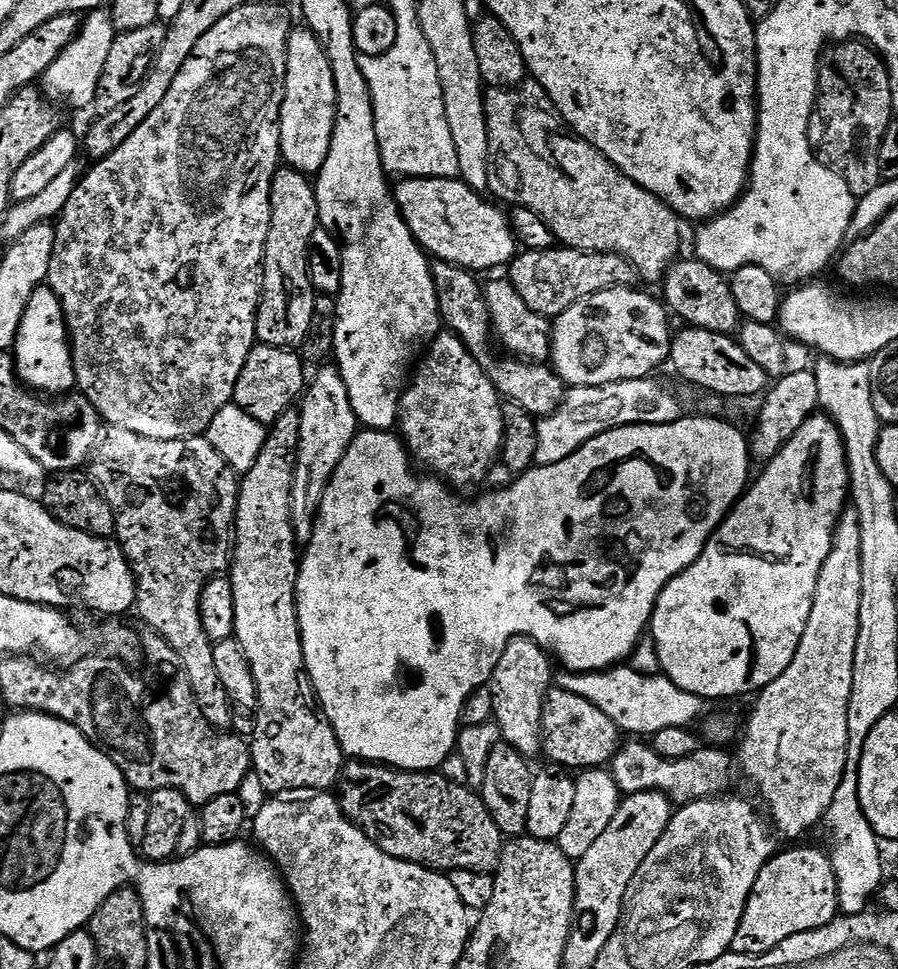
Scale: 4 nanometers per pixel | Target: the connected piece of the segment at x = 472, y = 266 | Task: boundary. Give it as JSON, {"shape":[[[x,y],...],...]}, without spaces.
{"shape":[[[409,176],[401,179],[399,183],[400,185],[395,185],[394,188],[396,204],[400,207],[400,213],[410,234],[420,243],[429,257],[445,264],[456,264],[473,274],[488,272],[491,268],[503,269],[516,259],[518,241],[512,232],[509,217],[503,212],[505,209],[495,203],[487,204],[484,201],[485,197],[467,185],[464,180],[459,178],[447,180],[437,176]]]}

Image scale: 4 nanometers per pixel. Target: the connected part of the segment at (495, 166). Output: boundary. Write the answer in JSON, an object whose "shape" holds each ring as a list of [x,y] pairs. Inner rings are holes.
{"shape":[[[535,82],[529,86],[531,88],[528,93],[499,89],[485,91],[485,118],[488,120],[490,158],[488,186],[491,195],[496,195],[497,201],[505,200],[500,201],[505,205],[519,205],[526,210],[534,210],[534,214],[538,214],[538,218],[542,218],[542,222],[550,226],[550,230],[563,247],[583,252],[618,254],[635,266],[637,277],[641,281],[663,281],[668,275],[669,268],[681,255],[681,217],[673,212],[670,205],[662,203],[654,194],[638,186],[638,182],[626,178],[626,174],[622,174],[622,170],[614,167],[593,144],[581,140],[571,131],[558,130],[555,125],[558,125],[556,119],[558,113],[546,90]],[[520,105],[527,105],[533,109],[524,114],[528,119],[524,124],[524,130],[519,124],[520,112],[516,109]]]}

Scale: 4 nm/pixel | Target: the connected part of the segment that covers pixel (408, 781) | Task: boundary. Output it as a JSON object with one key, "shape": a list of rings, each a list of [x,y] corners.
{"shape":[[[349,759],[340,773],[338,799],[345,816],[386,854],[445,873],[457,868],[488,874],[499,867],[506,840],[500,835],[494,818],[490,818],[483,799],[468,790],[465,785],[450,782],[442,774],[402,772],[399,768],[389,768],[375,762]]]}

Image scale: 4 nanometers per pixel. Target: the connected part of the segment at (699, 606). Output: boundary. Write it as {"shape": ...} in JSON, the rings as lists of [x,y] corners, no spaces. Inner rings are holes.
{"shape":[[[826,414],[815,417],[814,422],[803,424],[782,446],[782,450],[772,460],[763,465],[764,473],[751,481],[744,495],[732,505],[731,512],[712,533],[706,542],[702,554],[682,574],[678,574],[664,587],[658,598],[656,608],[652,612],[650,635],[657,643],[657,654],[663,675],[667,676],[682,690],[692,695],[700,696],[705,702],[724,700],[727,696],[744,696],[747,692],[759,693],[774,678],[781,676],[790,666],[794,654],[798,650],[798,642],[802,642],[802,634],[806,631],[806,622],[810,622],[810,606],[814,598],[814,590],[818,586],[818,574],[822,570],[822,562],[826,562],[826,554],[832,549],[832,534],[840,515],[846,511],[850,500],[850,485],[848,483],[848,459],[844,453],[844,440],[840,436],[828,436],[828,423],[832,419]]]}

